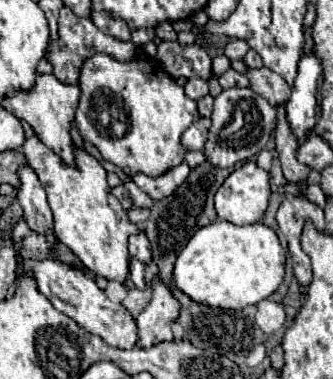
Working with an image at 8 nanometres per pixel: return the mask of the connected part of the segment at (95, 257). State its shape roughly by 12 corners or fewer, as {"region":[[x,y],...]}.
{"region":[[36,136],[38,172],[58,240],[86,268],[124,284],[138,224],[106,170],[76,148],[70,168]]}

